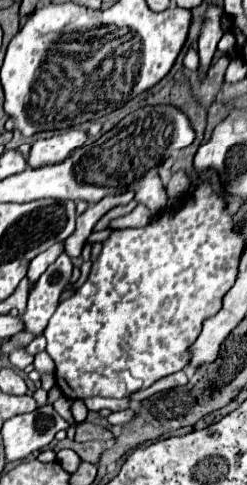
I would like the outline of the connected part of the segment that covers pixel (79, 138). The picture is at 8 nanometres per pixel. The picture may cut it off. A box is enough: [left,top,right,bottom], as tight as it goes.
[28,129,88,167]

